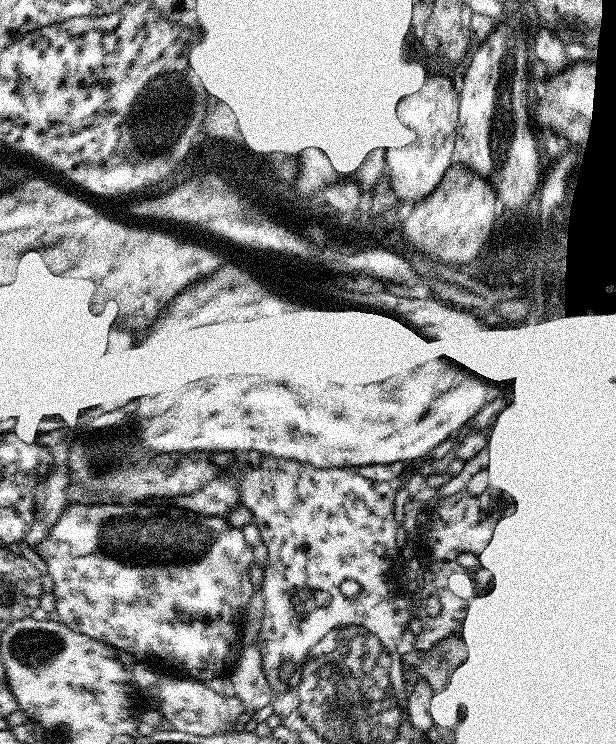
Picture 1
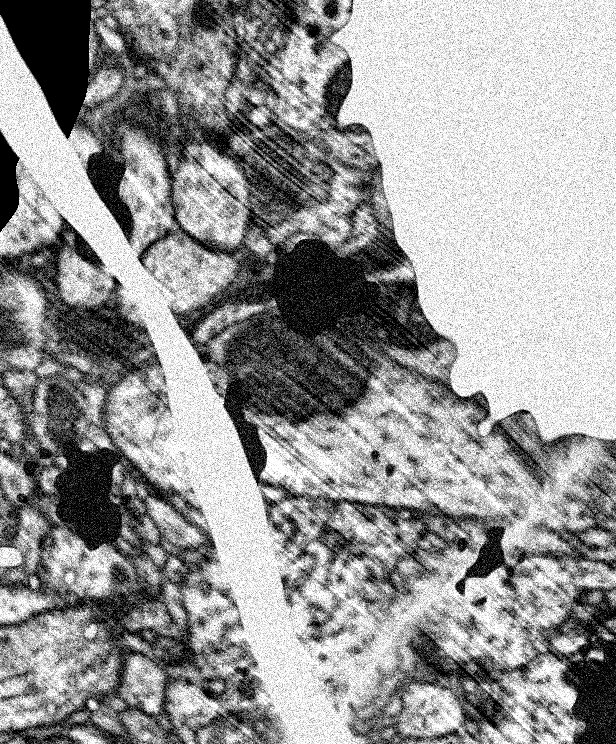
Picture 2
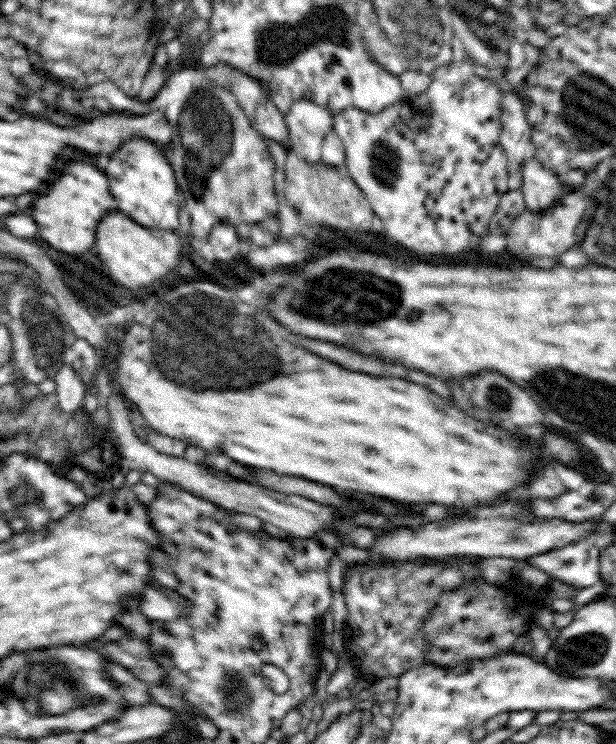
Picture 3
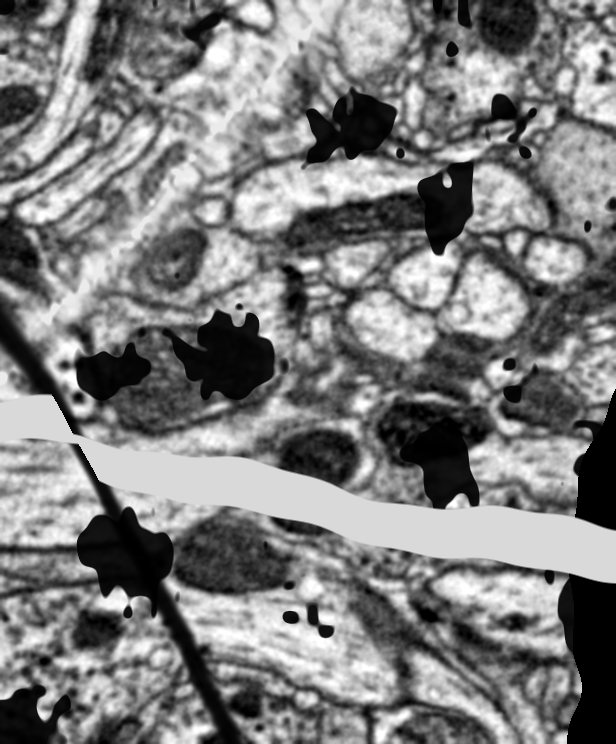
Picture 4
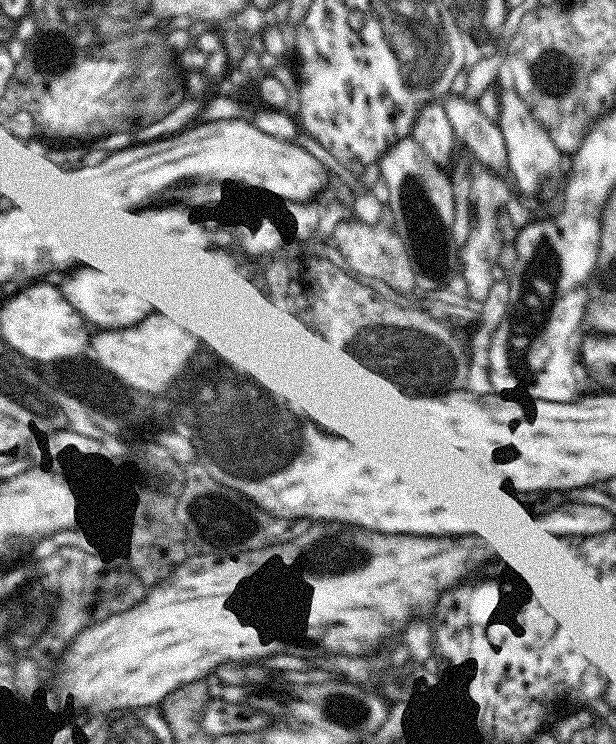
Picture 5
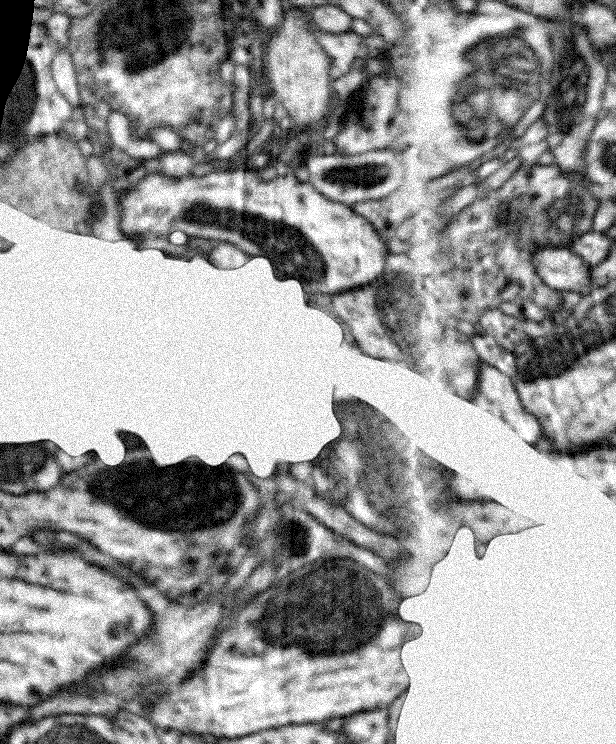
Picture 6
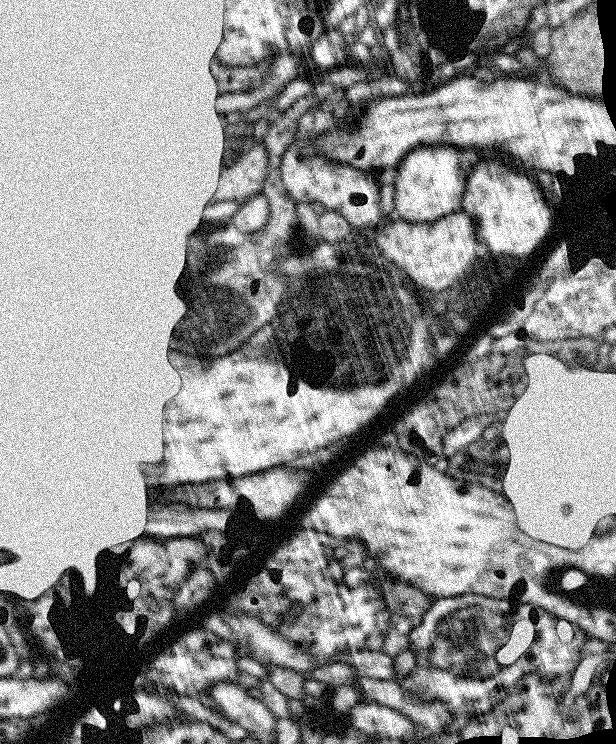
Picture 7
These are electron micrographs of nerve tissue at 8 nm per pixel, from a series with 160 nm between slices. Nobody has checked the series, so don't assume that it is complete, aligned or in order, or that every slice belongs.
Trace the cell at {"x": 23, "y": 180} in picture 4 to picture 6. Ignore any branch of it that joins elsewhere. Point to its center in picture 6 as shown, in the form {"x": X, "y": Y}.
{"x": 596, "y": 248}

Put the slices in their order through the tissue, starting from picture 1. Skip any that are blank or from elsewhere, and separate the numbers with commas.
1, 2, 3, 7, 5, 4, 6

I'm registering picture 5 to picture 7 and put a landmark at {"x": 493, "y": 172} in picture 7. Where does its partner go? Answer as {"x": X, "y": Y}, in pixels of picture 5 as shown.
{"x": 32, "y": 277}

